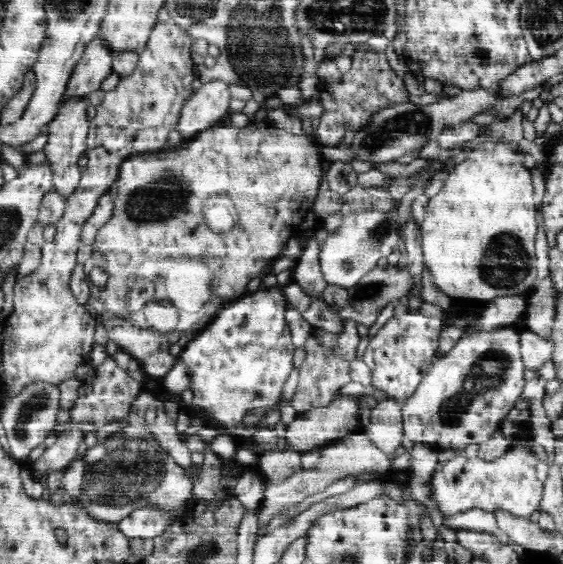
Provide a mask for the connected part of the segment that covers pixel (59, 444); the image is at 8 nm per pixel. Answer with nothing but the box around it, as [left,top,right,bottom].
[29,424,88,481]

